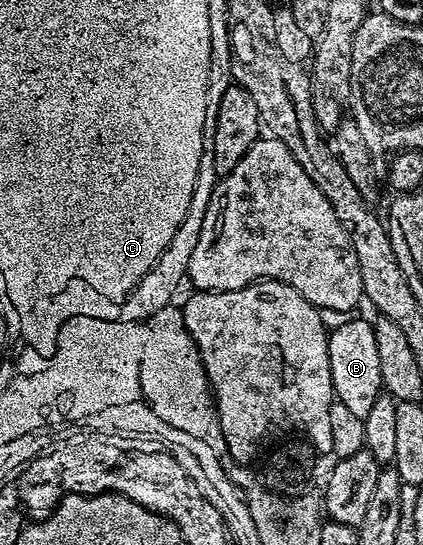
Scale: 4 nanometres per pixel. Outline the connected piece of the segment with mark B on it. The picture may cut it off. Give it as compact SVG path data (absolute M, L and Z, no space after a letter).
M353 319L339 329L329 332L329 361L331 362L331 382L336 403L348 406L359 418L365 418L382 394L379 374L379 350L375 346L375 330L367 319Z

